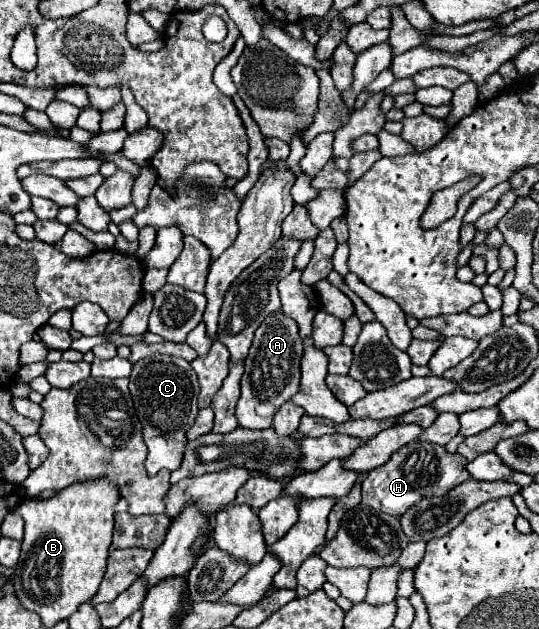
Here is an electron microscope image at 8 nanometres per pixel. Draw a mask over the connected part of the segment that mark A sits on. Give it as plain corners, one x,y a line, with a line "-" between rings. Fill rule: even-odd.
277,310
269,314
255,330
253,344
245,358
245,372
241,378
241,398
237,402
237,422
243,428
269,428
277,410
299,392
299,366
303,358
303,342
299,338
297,322

